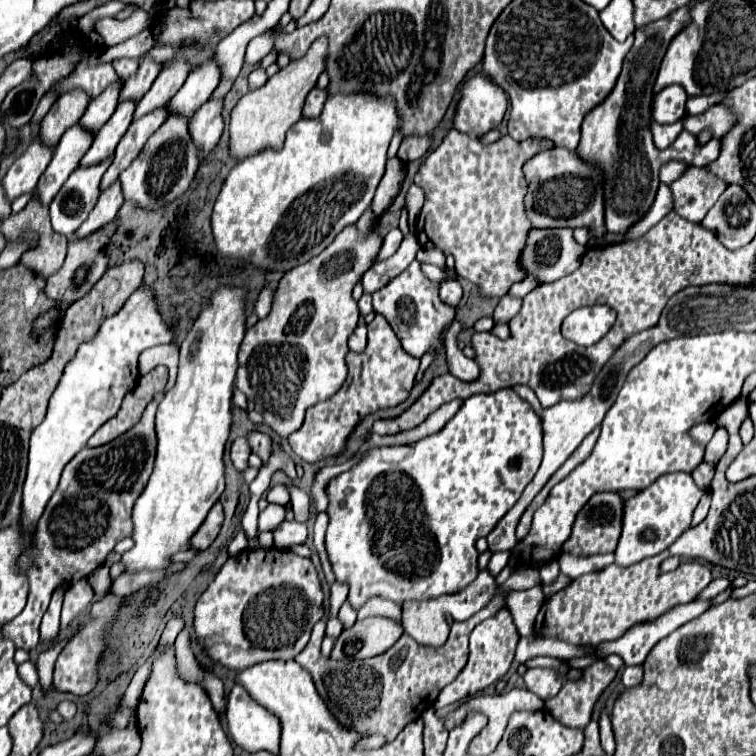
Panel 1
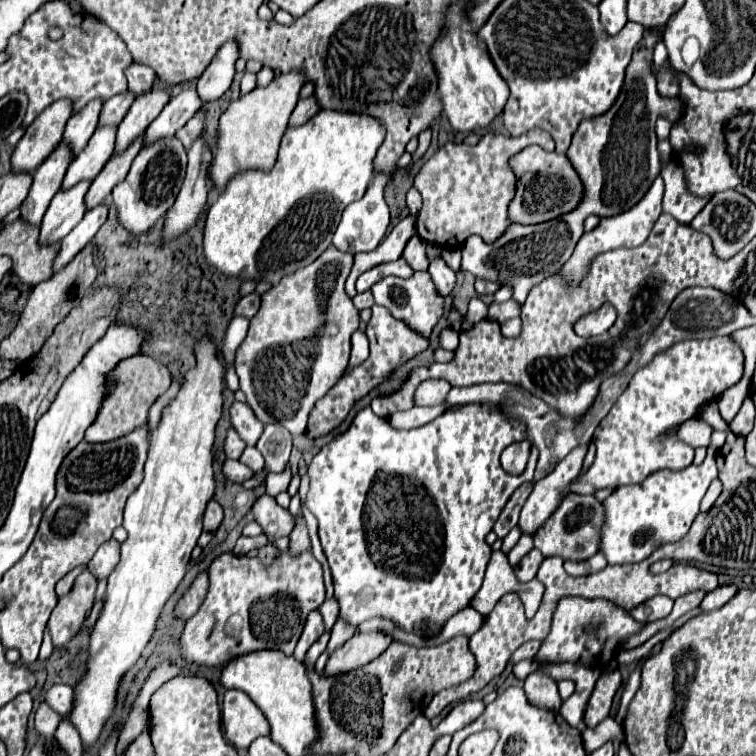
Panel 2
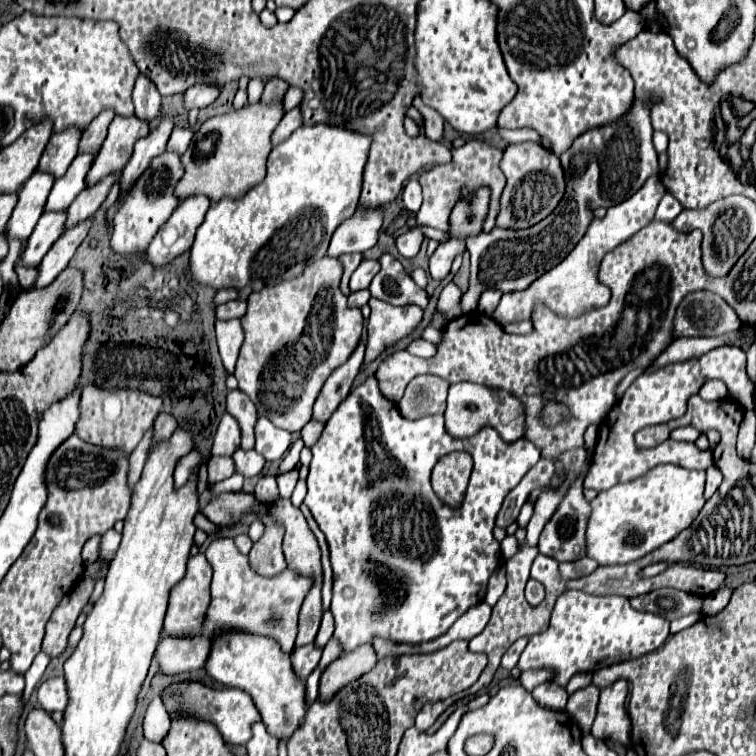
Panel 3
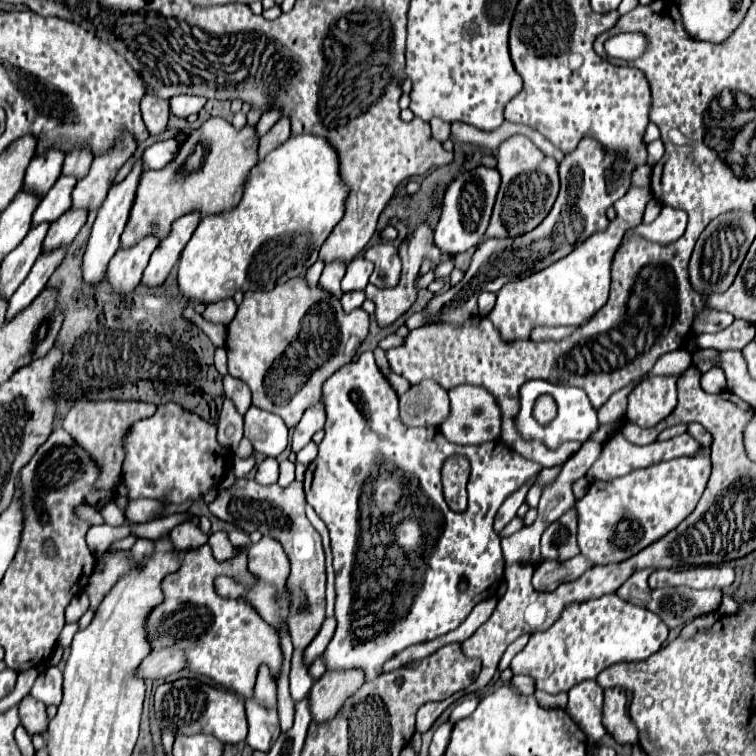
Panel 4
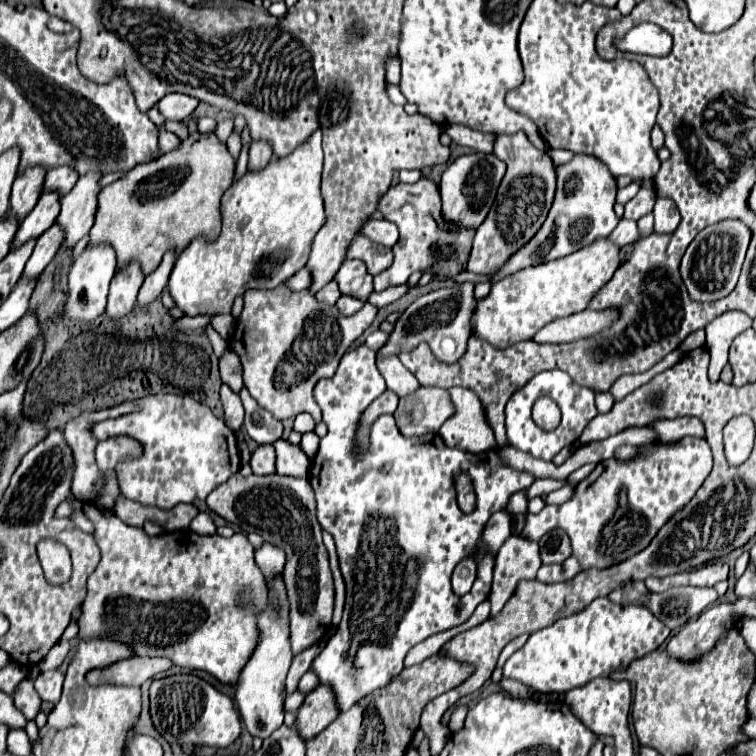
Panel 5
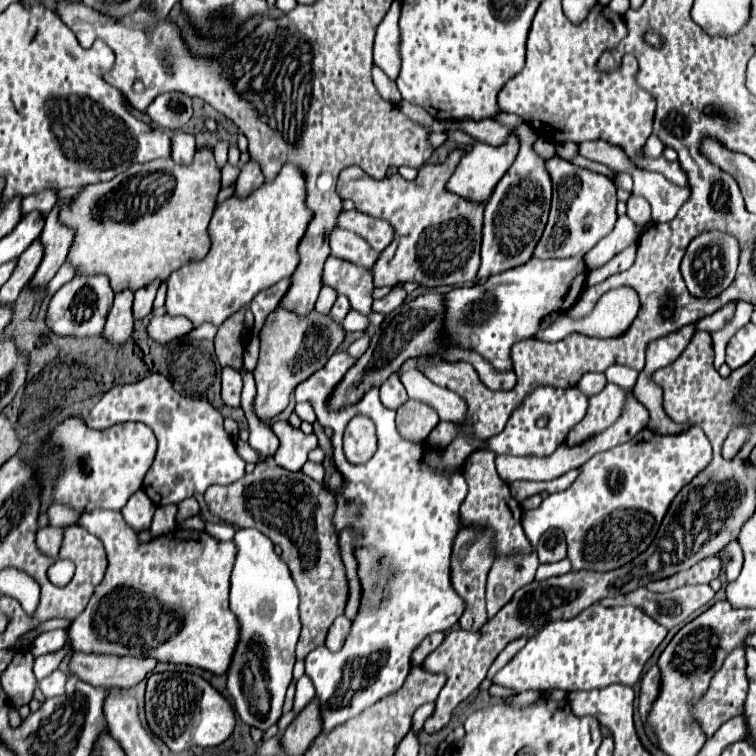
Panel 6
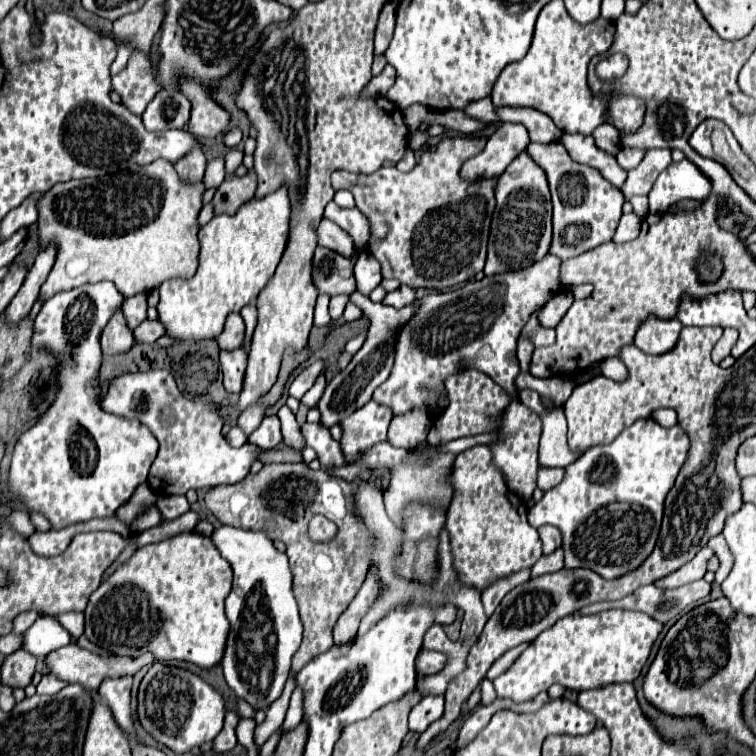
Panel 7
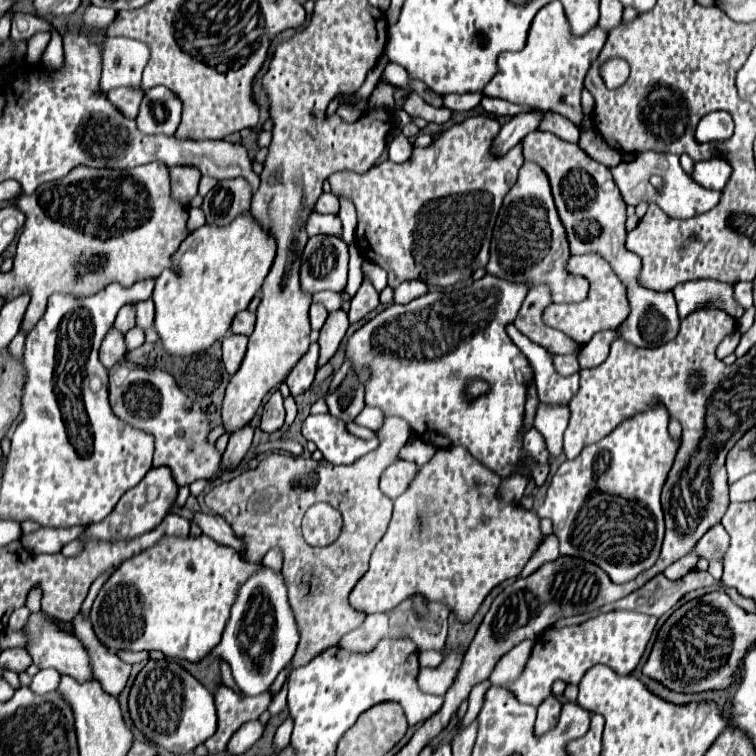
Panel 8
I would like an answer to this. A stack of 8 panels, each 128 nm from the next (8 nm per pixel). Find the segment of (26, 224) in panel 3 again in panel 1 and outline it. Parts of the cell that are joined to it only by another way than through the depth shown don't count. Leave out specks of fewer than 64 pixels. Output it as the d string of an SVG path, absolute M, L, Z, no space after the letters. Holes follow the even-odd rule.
M74 124L64 132L60 138L54 158L46 172L42 174L38 182L38 196L42 204L50 204L52 198L58 194L62 184L68 180L68 176L78 168L82 156L88 152L88 148L94 142L94 134L86 128L80 128L80 124Z

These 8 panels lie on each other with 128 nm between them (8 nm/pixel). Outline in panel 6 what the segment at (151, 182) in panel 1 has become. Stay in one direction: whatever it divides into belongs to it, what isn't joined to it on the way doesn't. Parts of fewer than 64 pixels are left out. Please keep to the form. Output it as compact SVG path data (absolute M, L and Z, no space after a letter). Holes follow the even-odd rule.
M122 290L114 294L114 306L108 312L108 320L104 326L104 334L108 336L108 340L112 340L112 344L122 344L132 336L134 330L132 300L134 300L132 290Z

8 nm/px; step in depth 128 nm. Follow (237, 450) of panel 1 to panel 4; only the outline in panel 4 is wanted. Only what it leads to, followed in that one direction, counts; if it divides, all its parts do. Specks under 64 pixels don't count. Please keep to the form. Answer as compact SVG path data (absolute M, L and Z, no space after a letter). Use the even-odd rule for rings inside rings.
M224 400L224 406L218 418L218 442L230 448L232 452L236 452L238 442L242 440L242 428L244 428L242 416L236 412L230 400Z

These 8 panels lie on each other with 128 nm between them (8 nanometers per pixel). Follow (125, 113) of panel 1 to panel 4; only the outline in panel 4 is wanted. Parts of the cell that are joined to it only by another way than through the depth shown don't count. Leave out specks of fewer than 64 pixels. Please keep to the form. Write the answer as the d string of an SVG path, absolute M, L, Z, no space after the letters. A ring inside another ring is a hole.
M60 176L56 180L56 184L50 188L50 192L42 198L40 206L34 212L34 222L32 226L40 224L40 222L54 222L56 218L60 218L70 206L72 206L72 190L76 186L76 178L74 176Z

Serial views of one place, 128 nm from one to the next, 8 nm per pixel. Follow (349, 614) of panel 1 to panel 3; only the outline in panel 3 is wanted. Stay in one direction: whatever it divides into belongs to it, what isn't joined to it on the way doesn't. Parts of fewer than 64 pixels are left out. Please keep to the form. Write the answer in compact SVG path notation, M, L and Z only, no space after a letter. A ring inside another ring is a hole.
M330 638L328 644L324 646L324 652L322 652L322 660L320 660L320 668L324 670L330 662L334 662L338 656L342 654L342 646L336 638Z

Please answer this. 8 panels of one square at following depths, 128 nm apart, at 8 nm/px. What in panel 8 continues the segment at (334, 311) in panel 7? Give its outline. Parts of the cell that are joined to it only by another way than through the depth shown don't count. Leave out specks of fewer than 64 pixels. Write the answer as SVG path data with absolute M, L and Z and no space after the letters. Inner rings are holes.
M316 292L314 300L320 300L326 306L328 312L334 312L334 310L342 308L342 296L336 294L336 292Z

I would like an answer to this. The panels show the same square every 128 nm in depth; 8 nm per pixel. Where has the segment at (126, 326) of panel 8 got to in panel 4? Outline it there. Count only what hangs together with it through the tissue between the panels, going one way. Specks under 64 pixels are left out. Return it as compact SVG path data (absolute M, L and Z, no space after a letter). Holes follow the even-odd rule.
M190 212L184 214L176 220L176 224L172 224L170 234L160 242L160 246L156 248L156 252L150 256L150 262L144 270L144 278L142 282L146 286L160 286L168 272L176 266L180 252L184 250L184 246L188 244L192 232L196 230L200 222L200 212Z

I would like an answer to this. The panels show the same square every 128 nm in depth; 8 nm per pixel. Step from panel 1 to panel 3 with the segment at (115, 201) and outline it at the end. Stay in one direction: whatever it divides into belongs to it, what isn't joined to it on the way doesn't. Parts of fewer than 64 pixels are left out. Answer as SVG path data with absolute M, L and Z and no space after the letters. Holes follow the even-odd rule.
M92 218L76 224L72 230L66 230L60 236L60 240L56 240L56 244L50 248L50 252L44 256L44 260L38 266L40 272L38 272L34 288L38 288L38 286L44 288L54 282L54 278L70 264L74 252L78 250L82 240L88 236L90 226L92 226Z

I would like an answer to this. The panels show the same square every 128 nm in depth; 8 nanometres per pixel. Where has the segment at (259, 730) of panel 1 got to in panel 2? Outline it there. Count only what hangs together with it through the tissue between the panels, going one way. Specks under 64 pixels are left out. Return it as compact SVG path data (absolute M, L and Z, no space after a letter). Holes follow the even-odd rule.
M228 690L222 704L226 738L236 748L248 748L256 738L270 736L270 724L262 710L242 690Z

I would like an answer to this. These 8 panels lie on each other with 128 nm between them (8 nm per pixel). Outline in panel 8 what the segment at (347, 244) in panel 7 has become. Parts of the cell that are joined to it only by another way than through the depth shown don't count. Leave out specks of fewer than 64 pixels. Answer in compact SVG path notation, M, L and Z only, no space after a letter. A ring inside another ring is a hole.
M314 212L308 218L306 230L308 230L308 236L324 234L324 236L338 236L340 238L342 236L342 222L334 214L318 214L318 212Z

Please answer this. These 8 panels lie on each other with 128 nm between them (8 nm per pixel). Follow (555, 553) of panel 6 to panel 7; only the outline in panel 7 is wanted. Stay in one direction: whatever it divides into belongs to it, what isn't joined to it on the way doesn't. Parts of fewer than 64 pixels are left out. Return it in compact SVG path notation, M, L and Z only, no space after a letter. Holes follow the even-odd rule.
M544 526L538 530L540 540L542 540L542 552L552 554L556 548L562 546L562 534L556 526Z

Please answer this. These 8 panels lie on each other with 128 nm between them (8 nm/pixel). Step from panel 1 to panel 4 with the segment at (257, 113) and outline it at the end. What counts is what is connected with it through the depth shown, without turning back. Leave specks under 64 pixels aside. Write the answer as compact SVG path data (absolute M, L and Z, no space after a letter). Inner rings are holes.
M220 116L208 118L188 136L170 164L162 170L144 172L144 180L140 180L136 192L136 204L132 206L132 216L122 234L122 248L136 244L140 236L148 234L166 238L170 224L192 210L198 210L202 216L232 210L242 198L250 170L258 164L258 140L256 126L246 124L242 130L236 130ZM152 222L156 222L156 226L152 226Z

